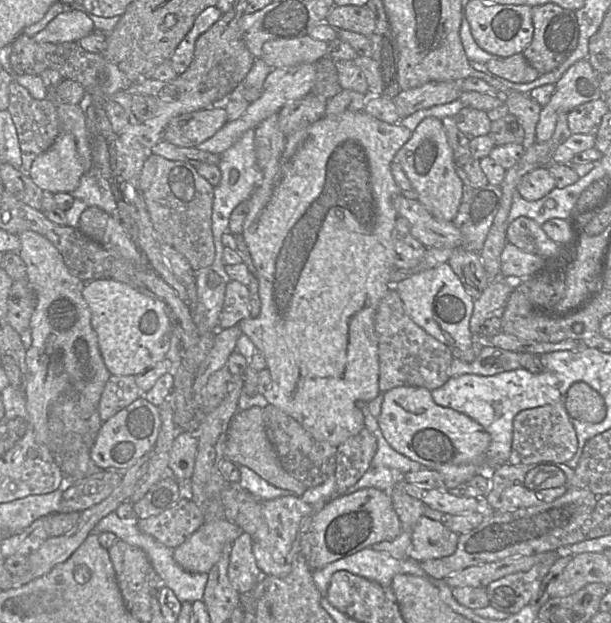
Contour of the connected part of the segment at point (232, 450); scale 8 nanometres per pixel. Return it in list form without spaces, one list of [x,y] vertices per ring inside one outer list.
[[[259,406],[238,410],[235,413],[228,428],[224,456],[233,464],[248,467],[274,487],[294,492],[294,496],[302,496],[307,489],[282,467],[278,454],[266,434],[262,408]]]

